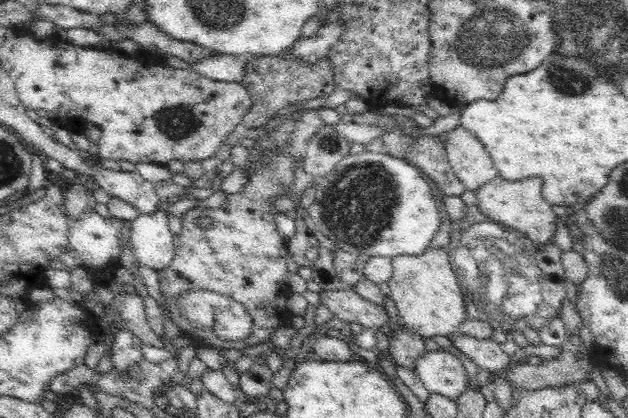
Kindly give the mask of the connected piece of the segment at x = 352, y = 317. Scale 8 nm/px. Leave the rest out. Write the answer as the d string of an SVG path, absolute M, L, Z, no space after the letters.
M350 288L319 292L321 304L346 324L361 324L366 329L385 329L386 312Z

